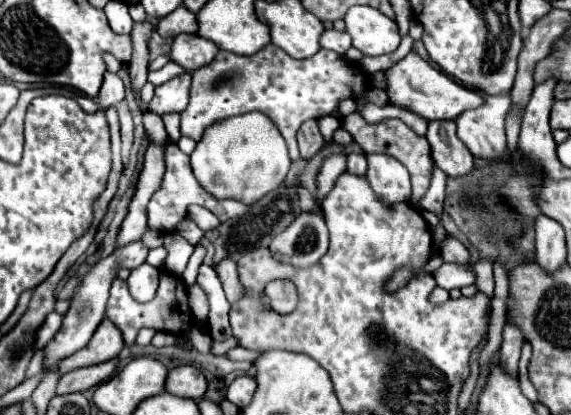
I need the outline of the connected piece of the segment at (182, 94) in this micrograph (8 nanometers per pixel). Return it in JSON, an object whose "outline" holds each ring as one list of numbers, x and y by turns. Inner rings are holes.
{"outline":[[181,74,157,86,155,96,149,102,149,112,157,116,165,116,171,112,181,114,189,104,189,88,191,88,191,74]]}

